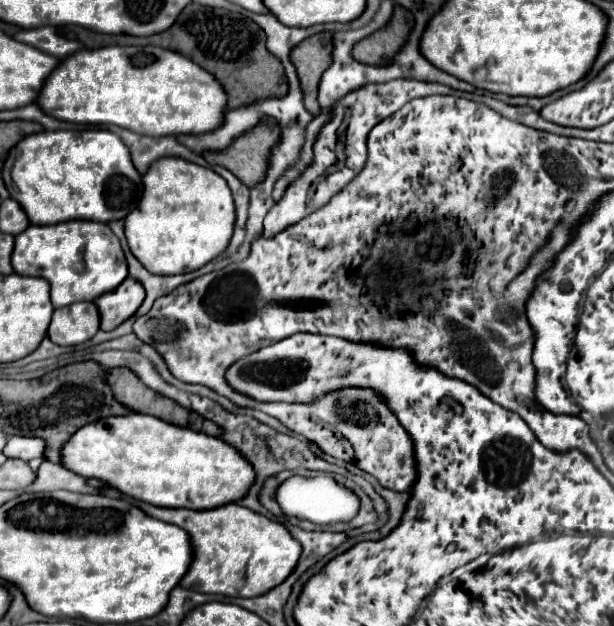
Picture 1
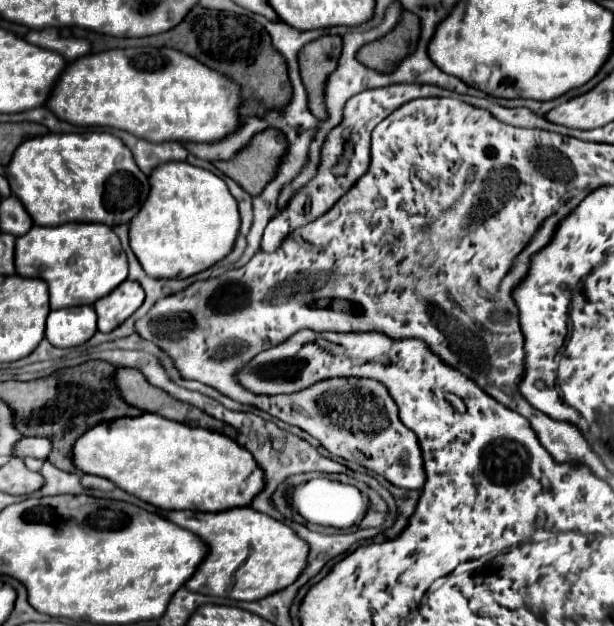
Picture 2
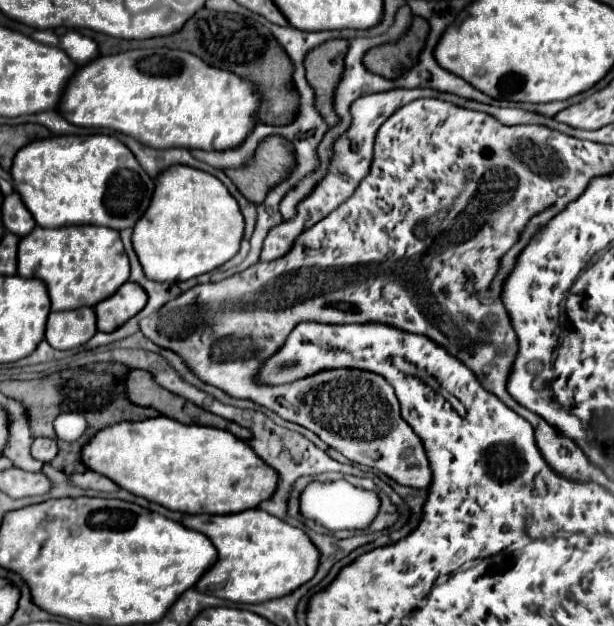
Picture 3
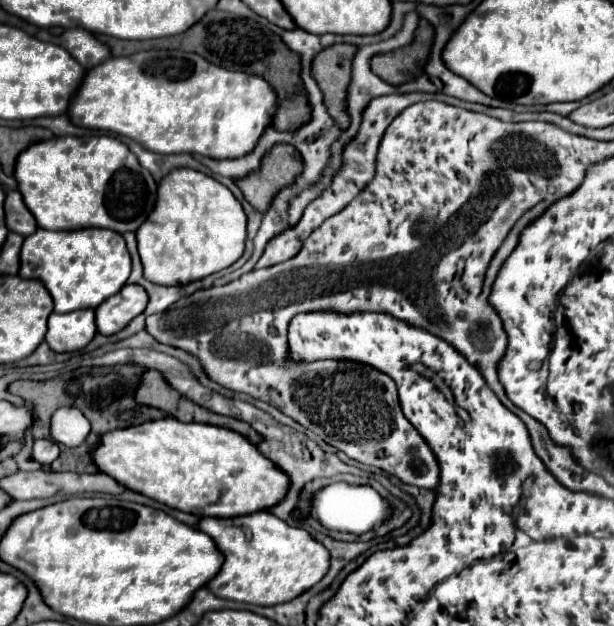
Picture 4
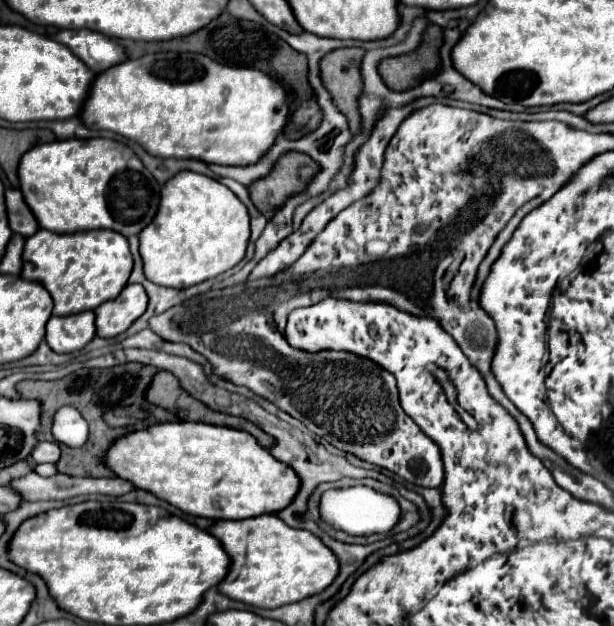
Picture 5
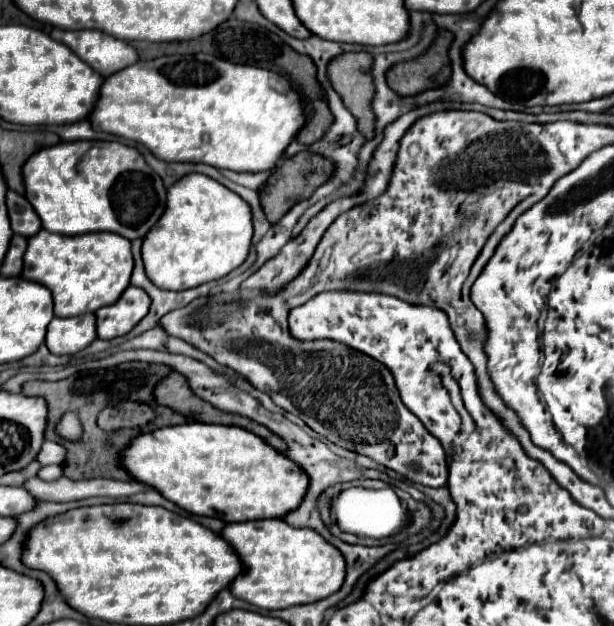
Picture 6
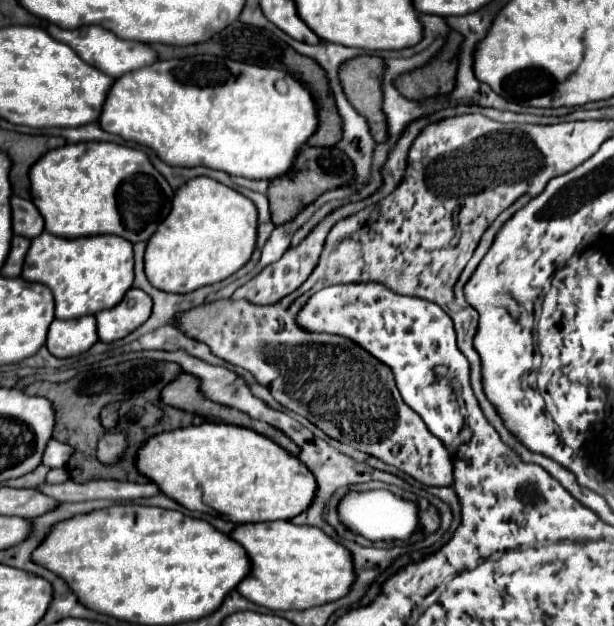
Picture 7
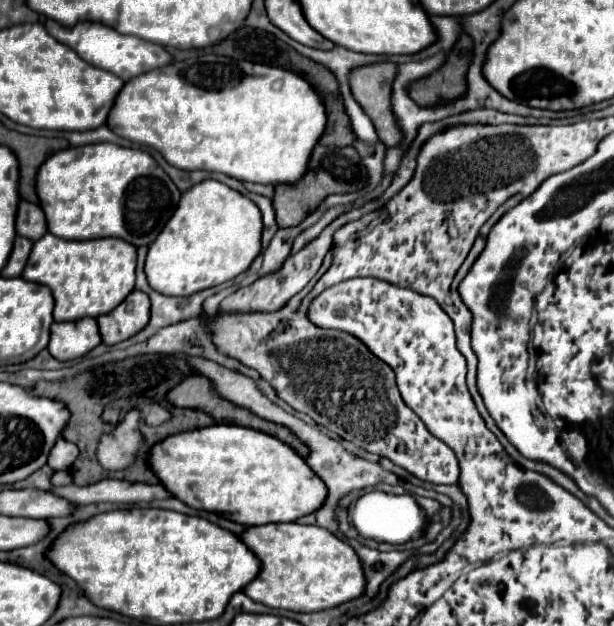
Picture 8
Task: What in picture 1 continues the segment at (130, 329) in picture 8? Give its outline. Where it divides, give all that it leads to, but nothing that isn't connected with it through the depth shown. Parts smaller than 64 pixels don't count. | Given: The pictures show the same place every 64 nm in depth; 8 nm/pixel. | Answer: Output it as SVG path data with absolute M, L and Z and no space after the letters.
M126 278L116 290L100 296L96 306L100 310L100 328L104 332L114 330L118 324L128 320L144 300L144 288L138 280Z

